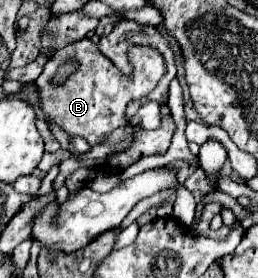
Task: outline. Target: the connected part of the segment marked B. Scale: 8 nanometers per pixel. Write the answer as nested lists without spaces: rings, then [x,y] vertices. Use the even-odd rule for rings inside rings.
[[[87,37],[73,43],[71,47],[63,47],[55,51],[55,55],[45,63],[43,73],[35,79],[37,97],[41,101],[41,109],[45,117],[49,121],[55,121],[69,135],[83,137],[91,147],[101,145],[109,133],[127,125],[127,117],[125,117],[127,103],[133,97],[147,95],[157,85],[159,77],[163,77],[165,73],[163,57],[151,47],[133,45],[128,51],[128,58],[133,66],[133,72],[131,77],[123,77],[119,69],[105,55],[101,55],[97,45],[93,45],[91,39]],[[71,57],[77,57],[79,61],[77,73],[73,73],[61,87],[51,85],[49,79],[55,75],[59,61],[67,61]]]

